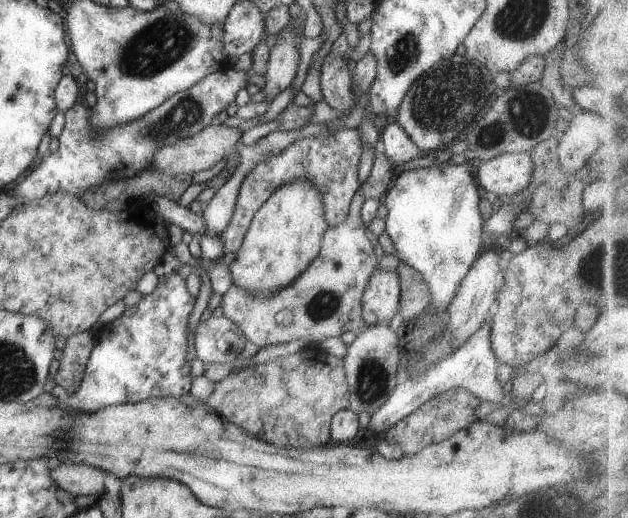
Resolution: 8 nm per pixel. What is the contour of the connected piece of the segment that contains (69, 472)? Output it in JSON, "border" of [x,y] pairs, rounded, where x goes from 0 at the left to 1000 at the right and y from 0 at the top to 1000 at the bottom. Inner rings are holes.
{"border":[[[83,888],[84,902],[80,903],[80,921],[86,932],[105,946],[116,958],[139,956],[159,959],[167,954],[167,921],[170,913],[156,903],[132,896],[100,890],[91,894]]]}

